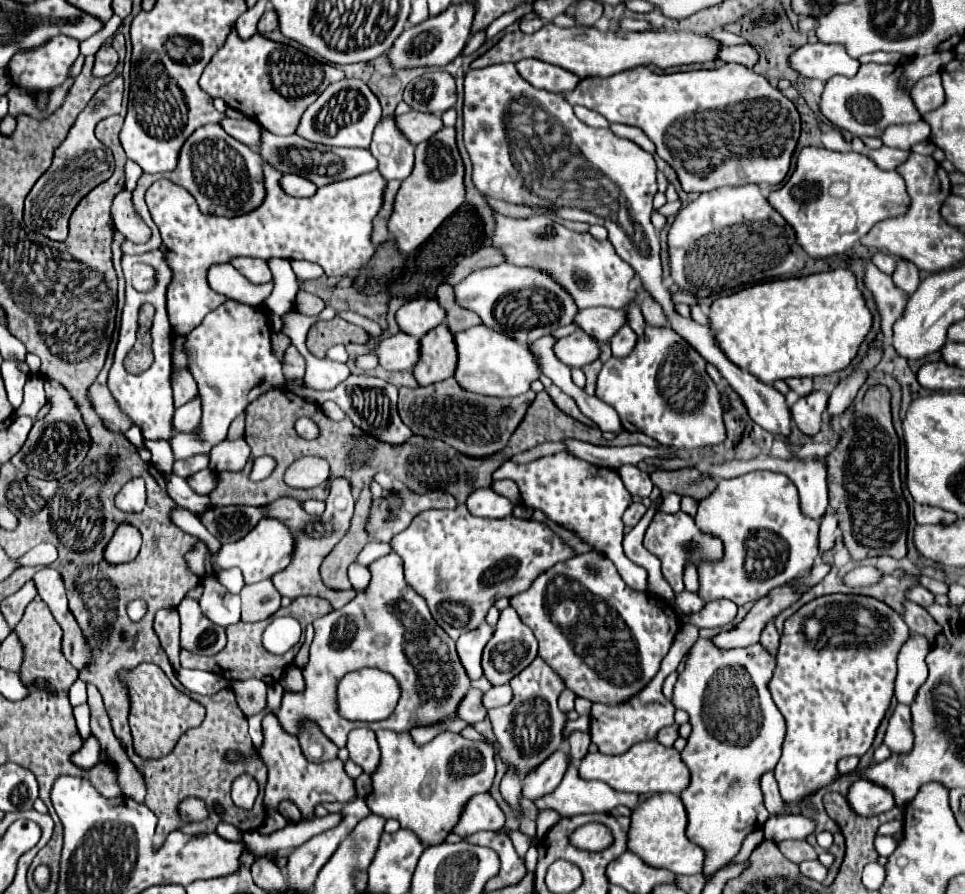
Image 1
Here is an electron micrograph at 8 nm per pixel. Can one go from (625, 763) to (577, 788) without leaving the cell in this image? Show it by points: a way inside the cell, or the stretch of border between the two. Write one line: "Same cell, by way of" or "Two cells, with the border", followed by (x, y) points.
Two cells, with the border (577, 765), (579, 777), (582, 777), (584, 780), (600, 781), (608, 784), (614, 790), (638, 795)

